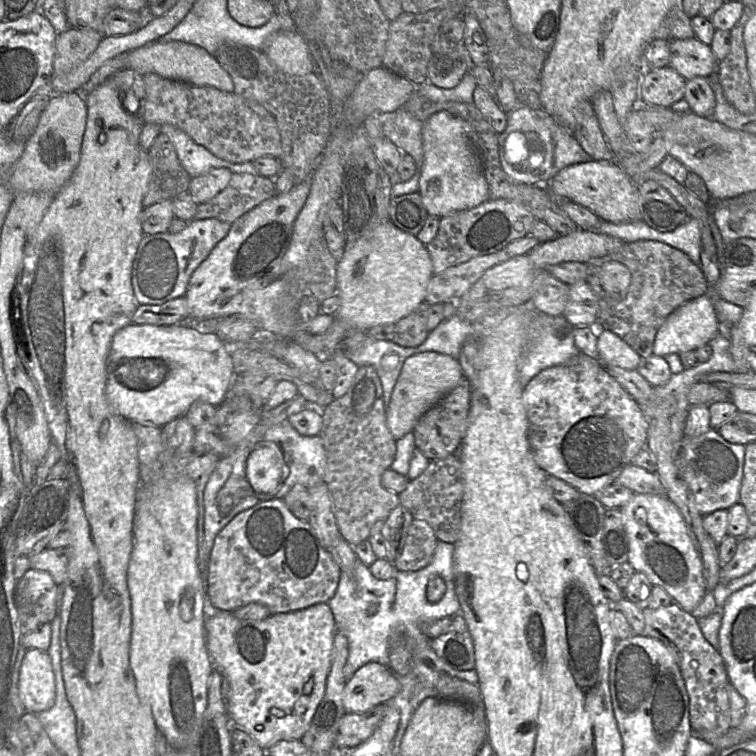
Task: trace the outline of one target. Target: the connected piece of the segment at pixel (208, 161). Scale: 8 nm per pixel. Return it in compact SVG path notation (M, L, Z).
M162 125L160 133L169 137L182 167L191 178L205 174L215 168L227 168L233 173L257 174L252 162L232 163L223 160L212 154L204 146L197 144L184 131L172 125Z

